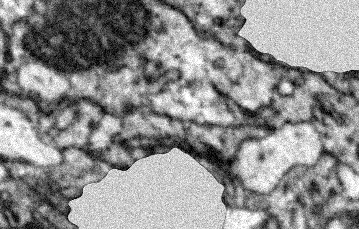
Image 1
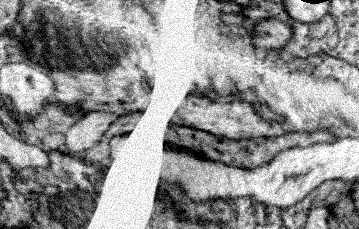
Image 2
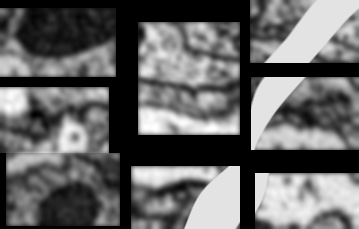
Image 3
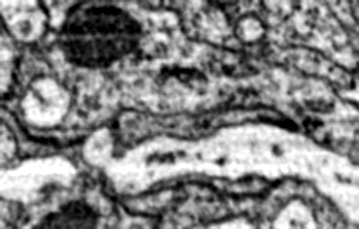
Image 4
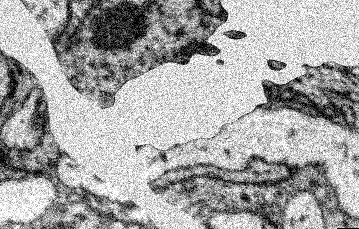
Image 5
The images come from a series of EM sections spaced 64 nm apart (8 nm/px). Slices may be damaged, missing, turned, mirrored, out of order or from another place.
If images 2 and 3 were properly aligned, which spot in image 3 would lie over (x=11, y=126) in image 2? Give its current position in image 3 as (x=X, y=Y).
(x=3, y=126)

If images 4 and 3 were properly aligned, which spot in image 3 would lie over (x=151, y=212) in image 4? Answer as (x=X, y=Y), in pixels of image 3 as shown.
(x=153, y=220)

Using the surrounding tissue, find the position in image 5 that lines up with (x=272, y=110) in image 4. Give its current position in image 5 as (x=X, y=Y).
(x=289, y=95)

